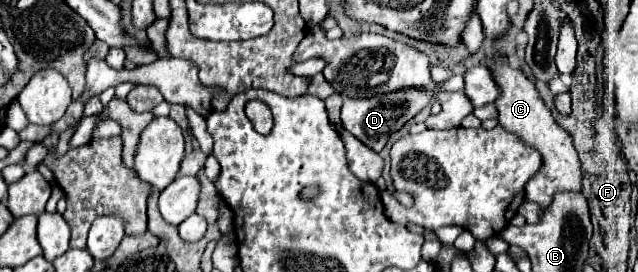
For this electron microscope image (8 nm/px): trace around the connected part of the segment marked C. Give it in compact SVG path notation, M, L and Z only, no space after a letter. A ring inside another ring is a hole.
M495 58L493 62L495 62L493 78L497 80L497 84L501 88L499 102L495 102L495 106L499 110L499 124L503 124L507 130L513 130L515 134L519 134L519 138L523 138L523 142L527 142L529 146L535 146L543 156L543 168L539 170L539 174L535 174L527 182L527 198L537 202L545 210L553 202L553 194L581 192L583 172L581 172L579 154L573 146L571 134L555 122L553 114L549 112L549 108L541 100L539 92L535 90L535 84L523 72L511 68L507 64L507 58Z

